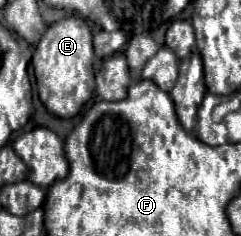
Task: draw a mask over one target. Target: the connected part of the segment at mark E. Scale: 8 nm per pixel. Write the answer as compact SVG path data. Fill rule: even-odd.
M66 17L58 23L52 23L44 37L40 39L32 65L36 75L36 85L40 77L40 99L46 105L46 109L62 119L74 117L82 105L92 97L94 93L94 71L93 71L93 43L92 31L80 17Z

